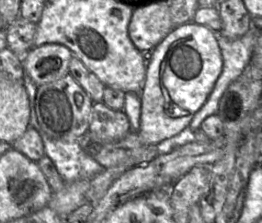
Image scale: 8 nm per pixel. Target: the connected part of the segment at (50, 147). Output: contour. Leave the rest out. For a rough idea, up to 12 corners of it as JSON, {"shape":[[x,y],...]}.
{"shape":[[26,75],[29,127],[41,136],[45,154],[65,184],[92,180],[105,170],[79,139],[50,138],[37,120],[38,86]]}

